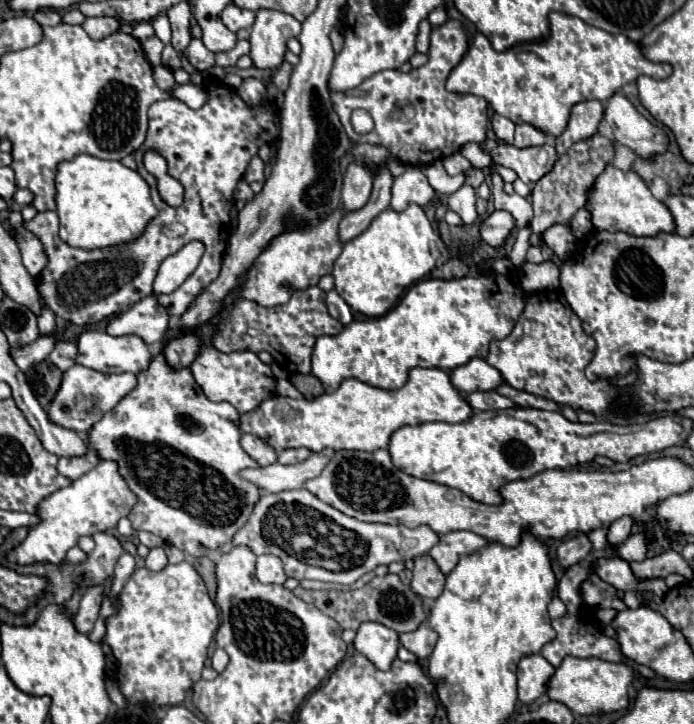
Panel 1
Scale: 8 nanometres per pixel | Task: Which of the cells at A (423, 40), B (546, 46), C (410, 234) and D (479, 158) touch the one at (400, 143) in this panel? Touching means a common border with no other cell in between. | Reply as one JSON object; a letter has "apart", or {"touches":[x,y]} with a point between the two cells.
{"A":{"touches":[429,40]},"B":{"touches":[460,92]},"C":"apart","D":{"touches":[468,142]}}

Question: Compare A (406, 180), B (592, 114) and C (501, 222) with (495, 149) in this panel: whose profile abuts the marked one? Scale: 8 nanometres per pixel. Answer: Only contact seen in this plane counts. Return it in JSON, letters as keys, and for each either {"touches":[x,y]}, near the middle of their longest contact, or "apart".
{"A":"apart","B":{"touches":[554,149]},"C":"apart"}

